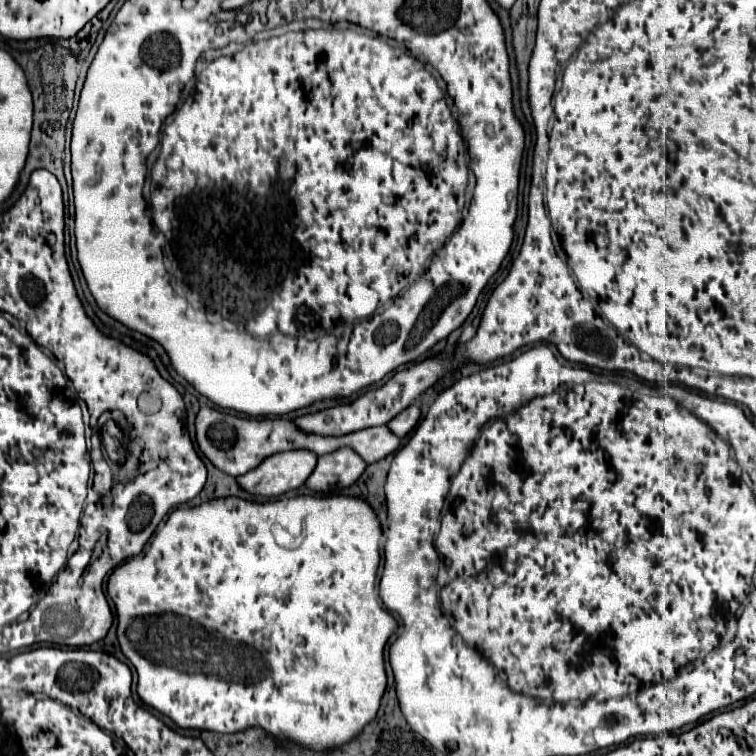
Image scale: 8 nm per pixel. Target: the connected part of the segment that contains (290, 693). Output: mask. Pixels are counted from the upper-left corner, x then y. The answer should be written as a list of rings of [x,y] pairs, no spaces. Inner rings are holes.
[[[296,496],[272,502],[248,502],[240,498],[210,500],[196,508],[174,510],[160,530],[154,534],[144,552],[128,558],[108,578],[108,594],[118,612],[118,642],[126,658],[138,672],[138,694],[144,704],[156,708],[180,728],[200,728],[212,732],[238,732],[248,726],[262,726],[276,738],[288,738],[314,750],[326,750],[350,742],[376,716],[380,698],[386,688],[384,646],[392,636],[396,622],[388,610],[376,600],[376,572],[380,564],[380,522],[374,510],[358,498],[350,496]],[[304,514],[308,516],[304,542],[294,550],[276,546],[270,528],[280,522],[280,516]]]

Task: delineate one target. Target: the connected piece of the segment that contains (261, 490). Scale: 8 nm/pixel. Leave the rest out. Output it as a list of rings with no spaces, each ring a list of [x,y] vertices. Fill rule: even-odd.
[[[306,450],[282,452],[266,458],[258,468],[238,476],[238,486],[252,496],[276,498],[306,482],[316,466],[316,456]]]

